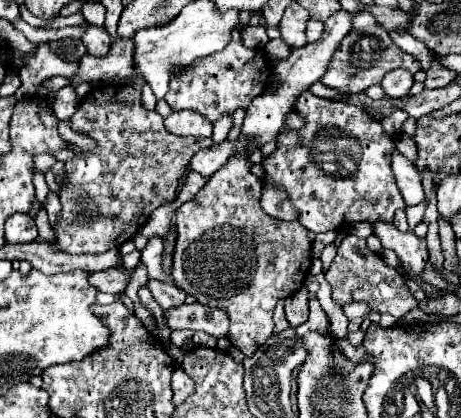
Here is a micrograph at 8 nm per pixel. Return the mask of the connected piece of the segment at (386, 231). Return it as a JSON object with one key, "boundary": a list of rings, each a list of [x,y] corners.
{"boundary":[[[372,222],[372,234],[380,238],[382,248],[390,248],[396,252],[404,268],[412,274],[420,274],[424,264],[428,262],[426,244],[422,238],[414,236],[414,232],[400,232],[394,224]]]}

